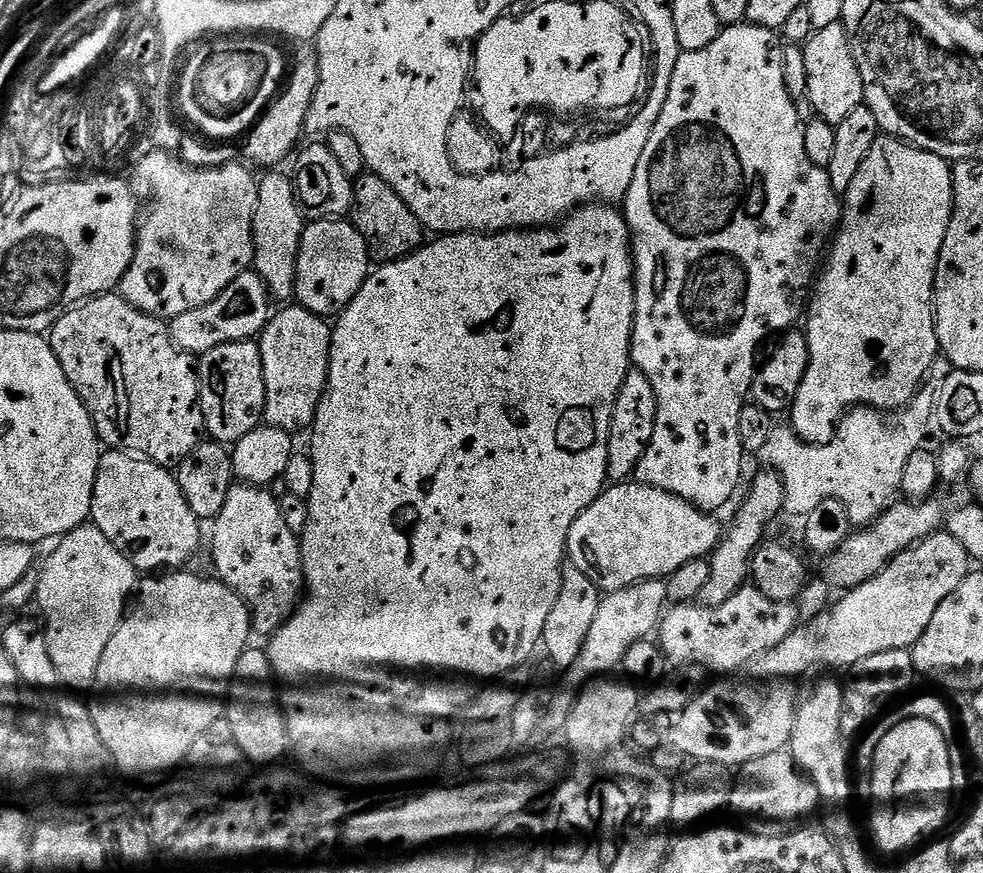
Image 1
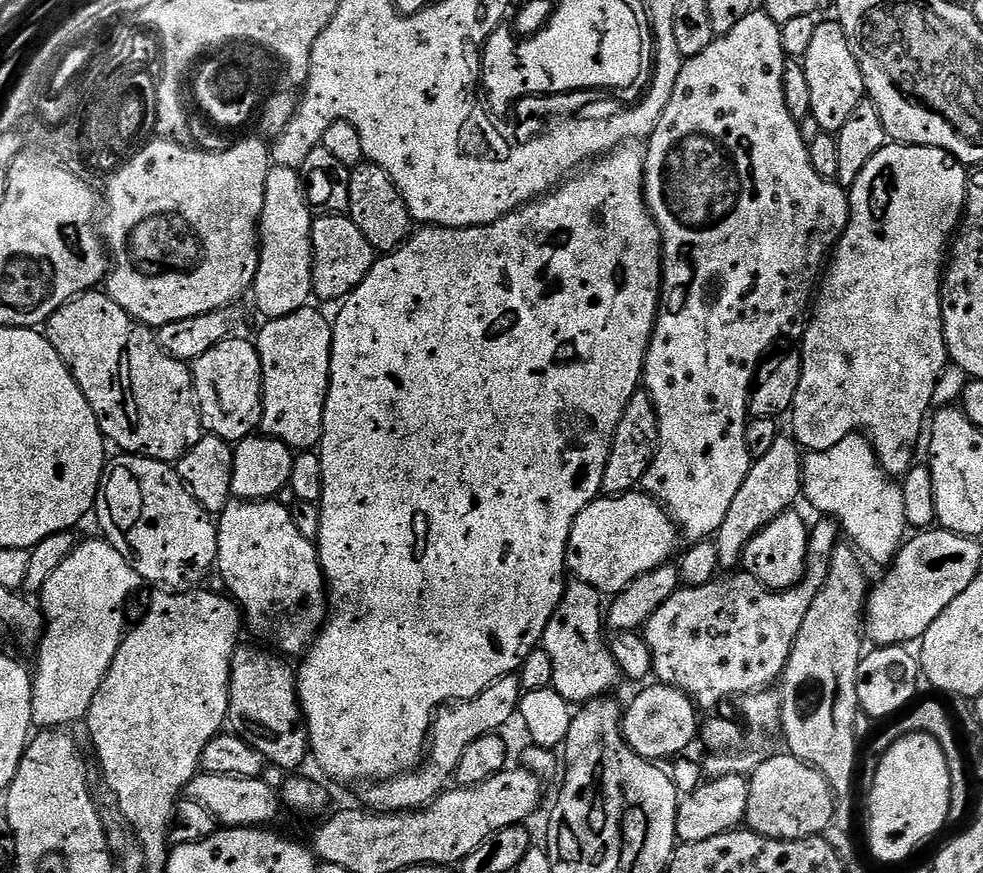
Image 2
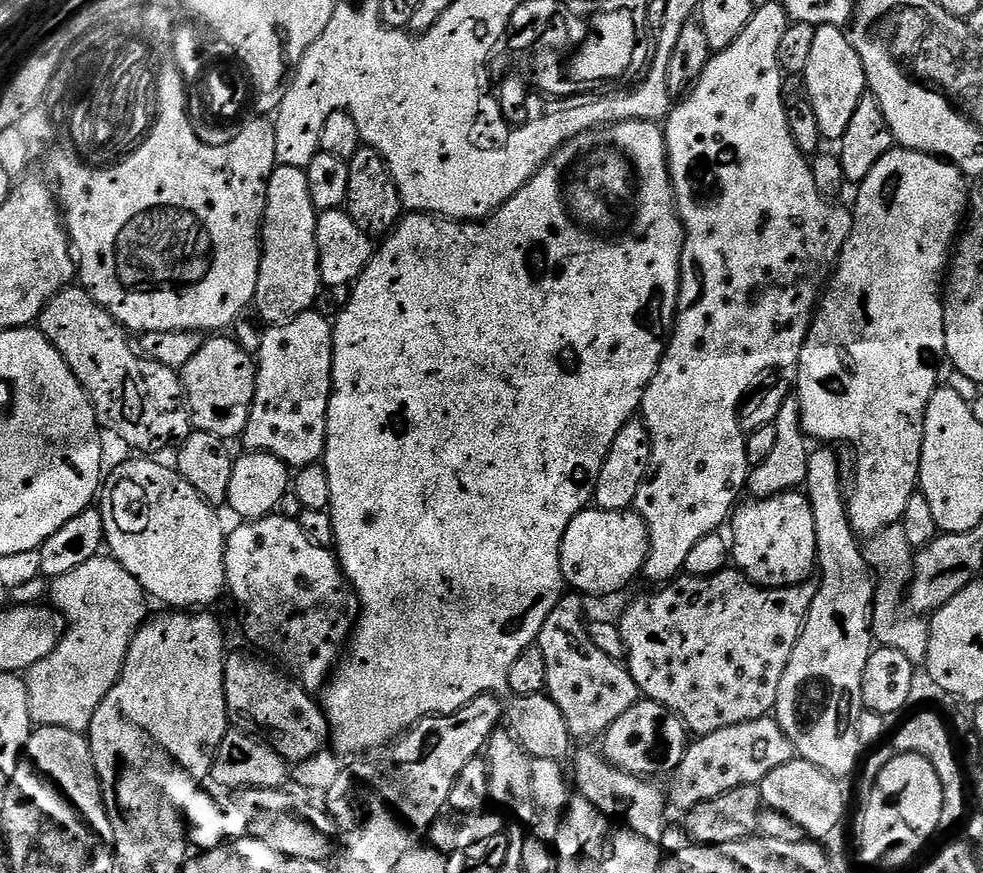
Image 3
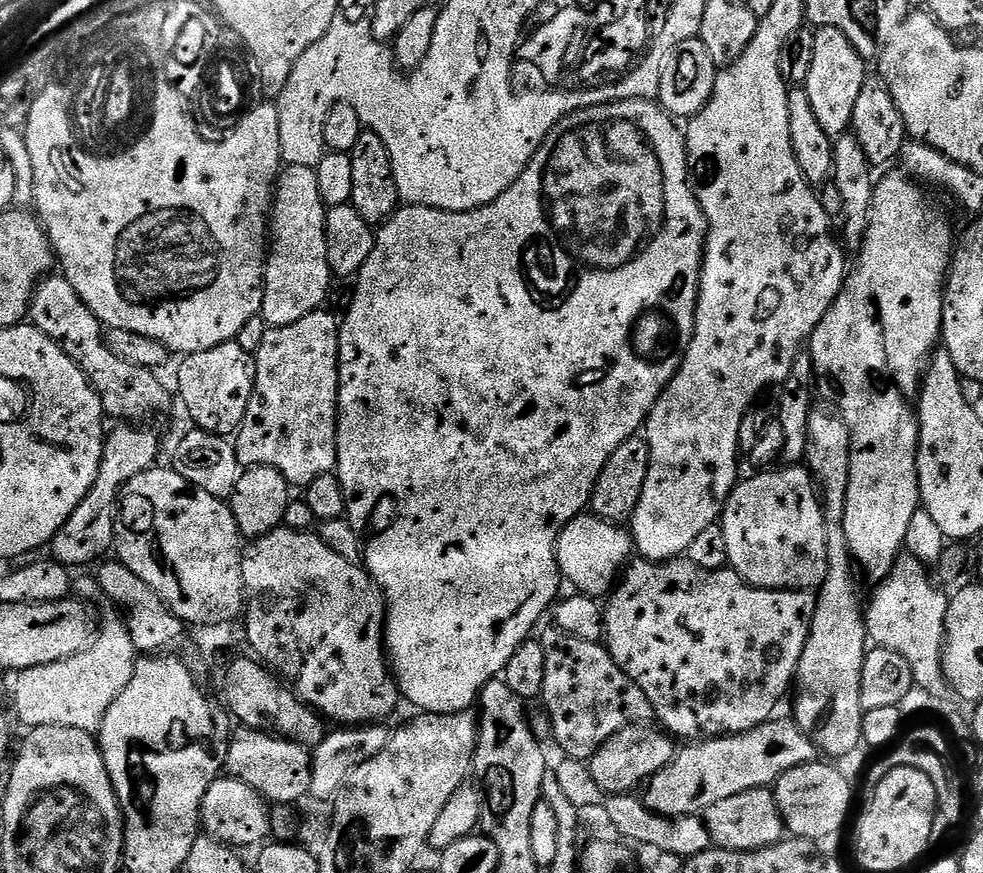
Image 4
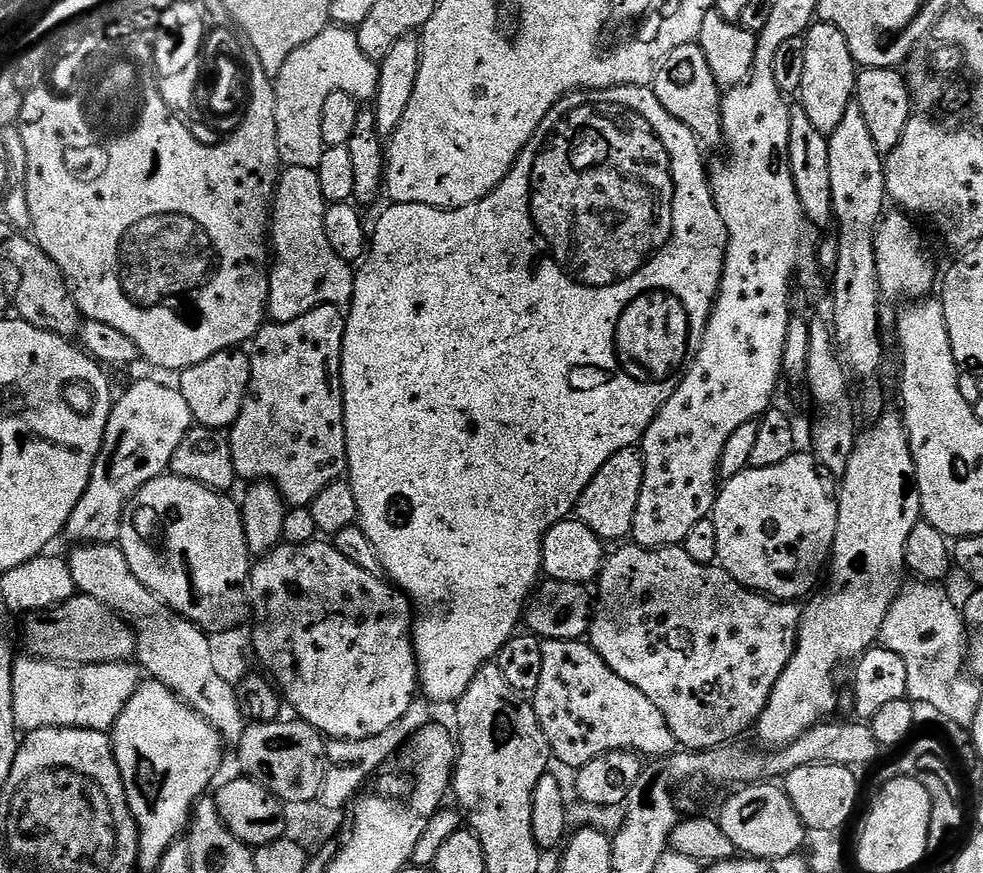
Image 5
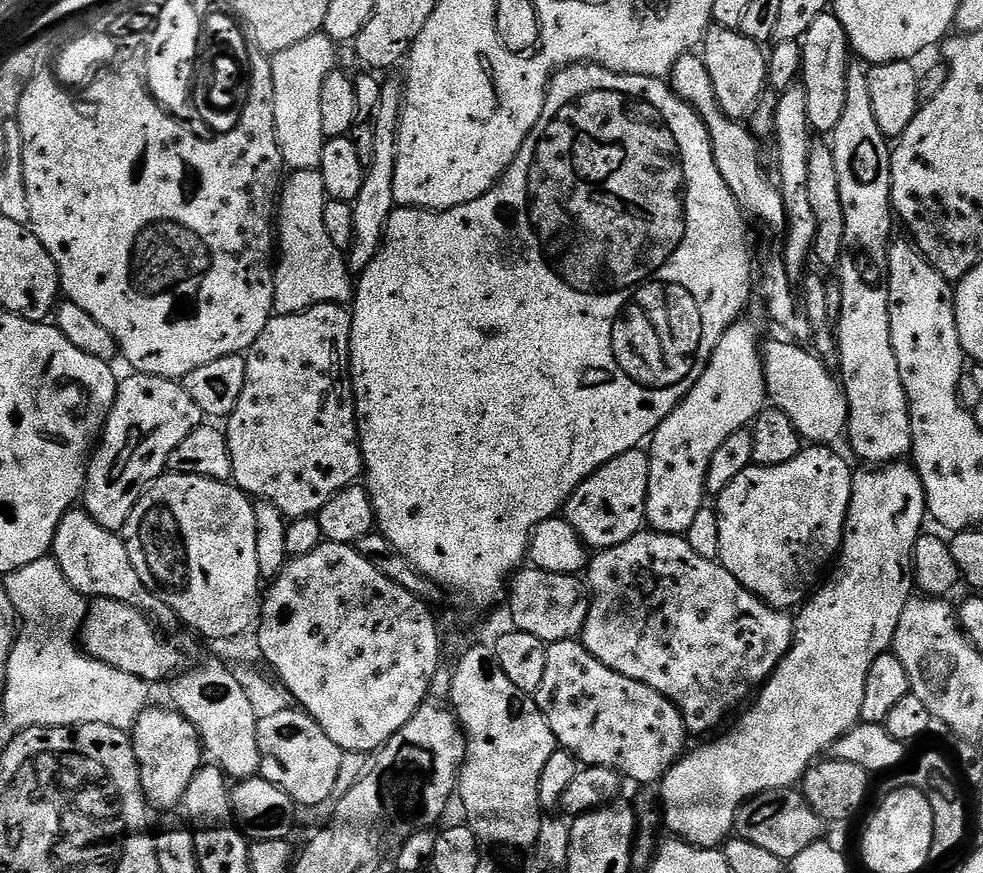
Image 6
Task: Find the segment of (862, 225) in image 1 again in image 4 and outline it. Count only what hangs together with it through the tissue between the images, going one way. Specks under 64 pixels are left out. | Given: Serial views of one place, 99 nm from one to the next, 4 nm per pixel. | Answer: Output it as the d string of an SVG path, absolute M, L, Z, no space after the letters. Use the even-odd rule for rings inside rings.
M897 170L889 176L884 176L875 181L872 190L872 205L870 206L870 218L866 226L864 242L858 249L860 257L856 260L856 265L851 265L844 281L844 288L838 294L838 298L832 303L832 308L818 322L818 326L810 337L810 355L812 366L816 372L814 383L815 391L821 401L830 402L837 416L846 422L850 430L850 486L846 490L846 510L844 511L843 526L846 530L846 542L848 550L852 554L852 559L857 565L864 567L864 572L873 582L886 579L897 557L902 554L906 529L910 526L910 518L921 511L920 502L920 479L918 478L918 466L916 465L916 455L920 445L920 418L918 415L918 397L920 395L920 385L923 381L928 365L937 351L938 345L942 340L942 329L944 326L944 285L948 279L952 257L954 255L954 240L952 244L952 228L944 220L936 220L934 213L928 209L928 196L923 192L925 189L913 177Z

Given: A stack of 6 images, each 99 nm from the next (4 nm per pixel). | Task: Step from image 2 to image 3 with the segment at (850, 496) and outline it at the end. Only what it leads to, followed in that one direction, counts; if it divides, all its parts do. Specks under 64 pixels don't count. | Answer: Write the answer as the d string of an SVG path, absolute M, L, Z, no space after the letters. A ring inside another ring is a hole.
M903 523L881 530L863 545L863 550L876 581L876 598L872 606L872 635L875 643L885 648L902 650L902 654L906 654L912 664L923 665L928 659L930 646L929 621L916 614L903 616L900 613L900 607L903 604L905 607L906 593L909 591L916 566L914 549L910 538L906 538Z

